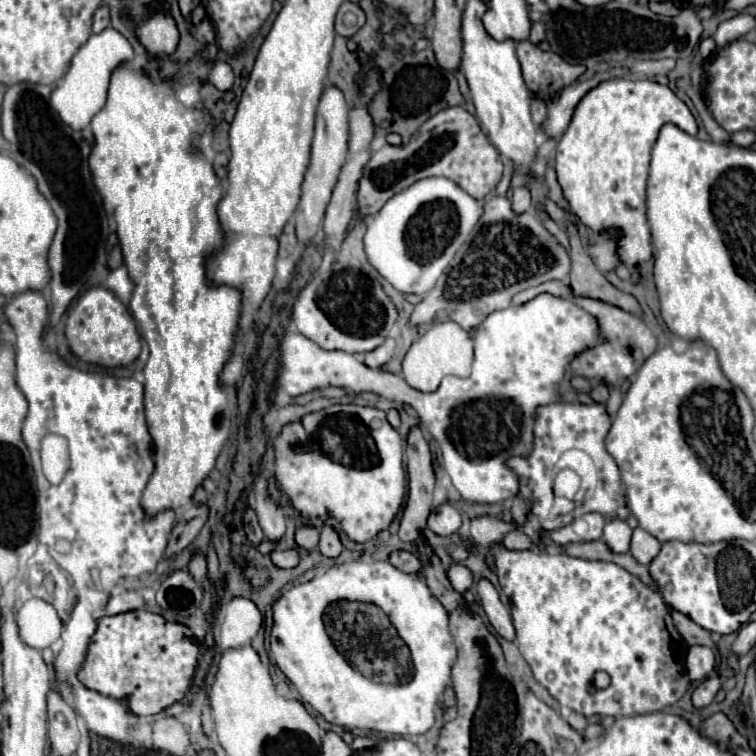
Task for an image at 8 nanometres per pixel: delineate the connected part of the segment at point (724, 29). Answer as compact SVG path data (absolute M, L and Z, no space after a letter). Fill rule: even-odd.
M737 14L735 18L729 18L725 22L719 24L713 40L717 44L717 48L725 48L727 44L743 38L751 28L755 26L755 18L749 14Z

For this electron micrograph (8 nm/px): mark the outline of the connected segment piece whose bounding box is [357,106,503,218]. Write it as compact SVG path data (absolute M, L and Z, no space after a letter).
M461 106L437 112L411 136L407 144L401 146L385 144L371 156L359 180L357 194L359 214L363 218L377 214L383 208L383 204L397 192L409 188L417 180L431 176L445 176L453 180L461 190L465 190L475 200L483 200L487 194L491 194L495 190L495 184L503 176L501 154L489 142L477 118L467 114L467 110Z

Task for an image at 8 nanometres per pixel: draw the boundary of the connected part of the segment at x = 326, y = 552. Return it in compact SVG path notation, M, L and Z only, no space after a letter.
M325 522L323 526L323 532L321 532L321 538L319 538L319 552L327 558L337 558L341 552L343 552L343 544L339 540L339 534L337 530Z

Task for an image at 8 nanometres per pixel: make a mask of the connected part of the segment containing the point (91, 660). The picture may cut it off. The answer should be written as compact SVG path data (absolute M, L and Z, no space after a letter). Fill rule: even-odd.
M133 610L97 620L97 632L89 642L77 678L83 686L103 696L127 700L133 716L153 716L183 700L191 686L197 656L199 640L187 626L167 622L163 616L147 610Z

